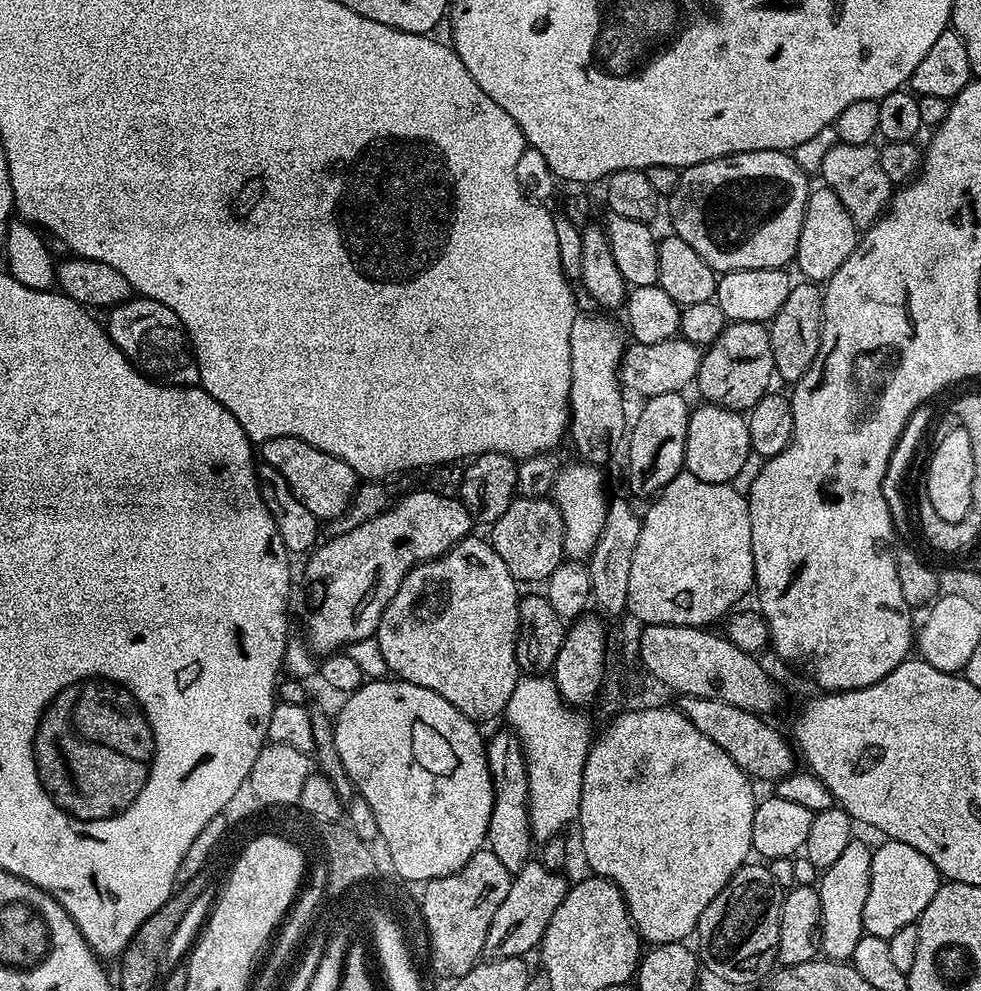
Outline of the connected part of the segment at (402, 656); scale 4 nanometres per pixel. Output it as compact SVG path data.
M476 534L465 536L449 552L438 558L427 560L425 564L415 564L406 574L406 578L402 578L398 586L398 594L390 598L376 627L376 641L378 646L382 646L382 655L386 658L389 673L397 680L405 680L414 686L426 686L426 690L434 690L434 694L442 694L442 698L446 698L450 706L458 706L462 714L466 714L474 721L483 722L483 720L492 720L495 716L503 717L504 708L510 702L510 694L514 694L514 686L520 681L522 675L519 666L516 665L516 632L520 628L518 606L521 598L521 593L516 592L516 588L518 588L518 582L512 577L510 570L506 570L506 562L498 558L498 554L492 549L487 539L479 540Z

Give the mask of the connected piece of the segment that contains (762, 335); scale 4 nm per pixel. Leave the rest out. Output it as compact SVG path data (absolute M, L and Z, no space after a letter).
M728 322L715 342L703 349L694 388L704 395L703 399L707 403L720 404L743 413L768 395L775 376L776 363L768 328L754 322Z

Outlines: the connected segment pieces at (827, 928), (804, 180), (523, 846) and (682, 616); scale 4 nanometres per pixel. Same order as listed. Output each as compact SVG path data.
M853 838L834 866L823 869L819 877L820 946L827 959L847 961L854 954L860 937L865 935L862 906L866 906L866 894L870 894L871 861L872 848L864 845L860 838Z
M778 150L731 152L729 156L703 160L683 169L678 186L667 197L672 215L671 231L680 236L717 274L755 268L784 268L791 265L798 250L798 234L802 234L802 218L810 191L809 173L800 168L792 154Z
M503 730L487 741L487 762L491 770L492 786L495 790L495 804L491 810L488 827L488 850L494 853L498 862L515 875L522 866L529 863L530 852L534 847L528 818L528 771L525 768L524 751L517 737Z
M681 470L649 504L652 505L642 512L638 546L634 546L630 562L627 607L630 616L632 612L641 625L673 624L691 628L723 621L739 605L736 603L753 591L756 582L747 495L734 490L731 484L702 482L702 478Z

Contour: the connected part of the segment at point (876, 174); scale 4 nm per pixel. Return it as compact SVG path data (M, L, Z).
M836 143L826 152L819 169L819 175L824 175L823 183L833 188L842 198L842 206L850 214L857 229L867 230L884 214L894 195L894 183L886 176L879 162L880 149L875 143L862 146Z

